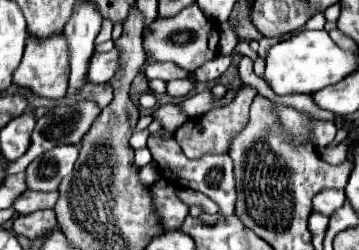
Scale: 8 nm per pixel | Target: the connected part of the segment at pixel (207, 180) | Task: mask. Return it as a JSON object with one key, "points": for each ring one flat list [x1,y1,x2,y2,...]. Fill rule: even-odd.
{"points":[[151,133,149,141,147,141,149,151,153,153,153,161,159,165,161,175,165,175,169,181,178,187,187,187,193,191,201,191,203,195,207,195,209,199,213,199,221,211,217,217,207,217,203,219,205,223,215,223,219,217,227,217,233,213,235,209,235,177,233,177,233,161,229,157,229,153,221,153,221,155,203,155,201,159,187,159,183,155,183,151,179,149,177,141,173,137,161,137,159,133]]}

